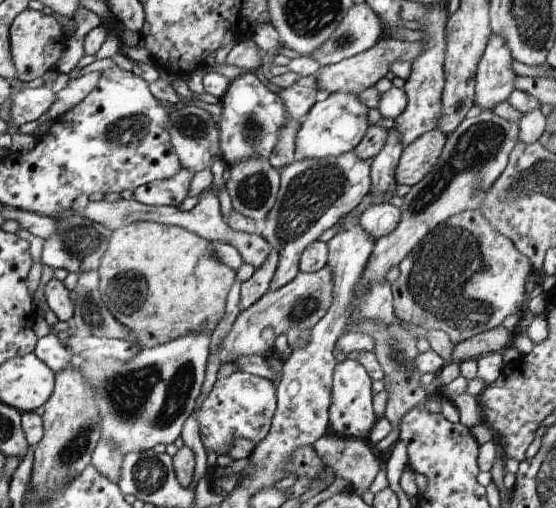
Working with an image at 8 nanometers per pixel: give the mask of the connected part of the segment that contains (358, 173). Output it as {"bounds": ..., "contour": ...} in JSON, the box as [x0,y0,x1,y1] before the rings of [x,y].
{"bounds":[261,152,372,291],"contour":[[[353,152],[323,160],[293,161],[279,172],[279,192],[261,234],[268,247],[275,249],[279,257],[269,285],[272,291],[279,290],[299,274],[299,261],[306,246],[319,241],[324,231],[354,211],[369,192],[372,159],[359,160]]]}

